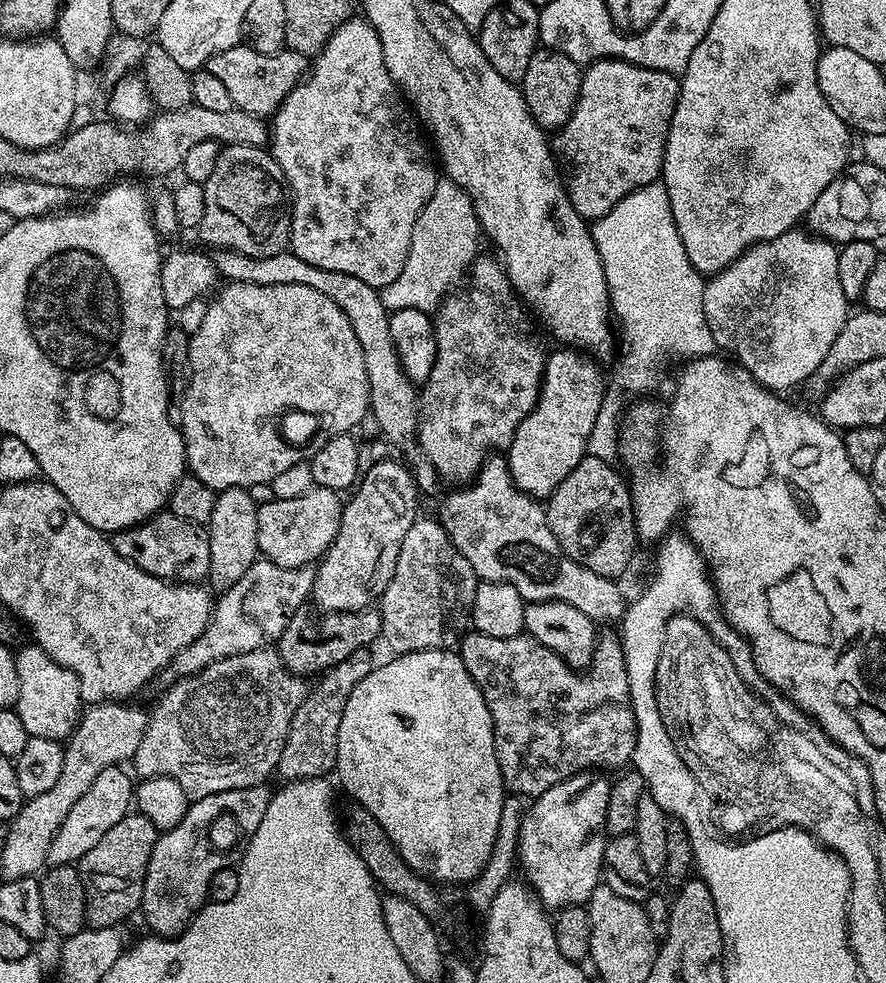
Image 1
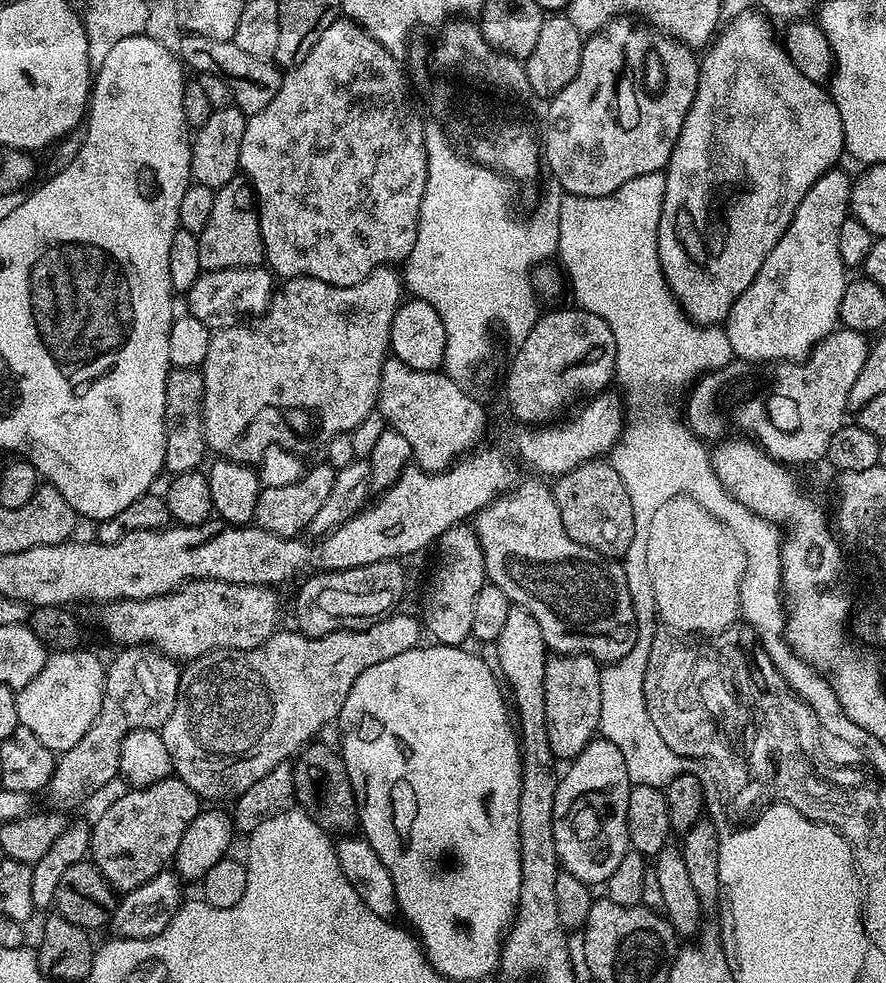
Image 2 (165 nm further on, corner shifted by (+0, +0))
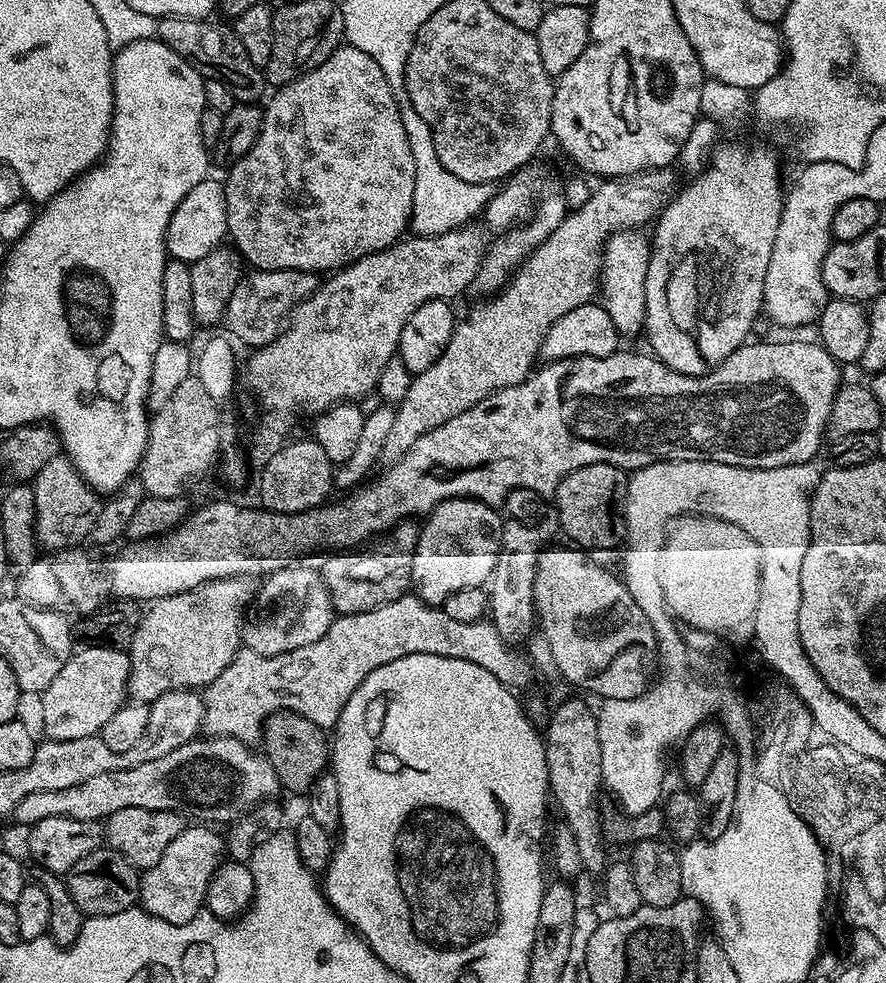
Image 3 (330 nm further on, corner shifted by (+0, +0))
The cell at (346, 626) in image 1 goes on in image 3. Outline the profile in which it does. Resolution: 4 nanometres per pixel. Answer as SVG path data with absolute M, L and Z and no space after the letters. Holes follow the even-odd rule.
M415 519L401 520L379 537L377 548L364 546L359 550L340 550L322 567L324 584L339 615L349 616L394 602L412 588L414 550L418 546L420 524Z

